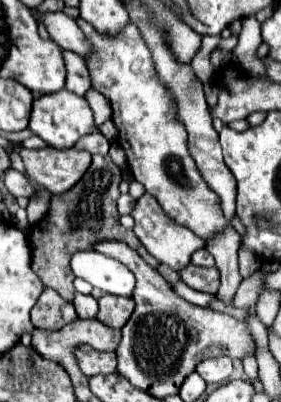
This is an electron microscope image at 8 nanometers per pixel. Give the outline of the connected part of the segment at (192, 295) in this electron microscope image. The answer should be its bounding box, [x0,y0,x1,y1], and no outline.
[172,281,216,306]

